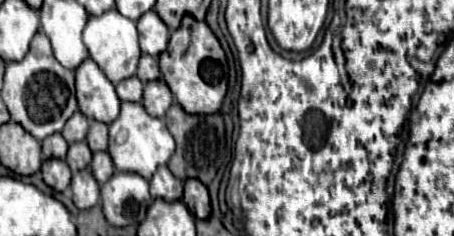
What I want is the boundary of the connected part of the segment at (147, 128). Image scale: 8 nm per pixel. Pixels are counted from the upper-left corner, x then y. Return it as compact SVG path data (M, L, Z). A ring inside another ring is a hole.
M141 103L121 105L121 115L117 117L117 121L109 125L109 155L117 171L137 173L145 179L151 179L155 169L159 165L167 165L173 153L175 153L175 139L169 133L165 121L145 113L145 107Z

